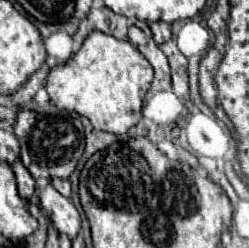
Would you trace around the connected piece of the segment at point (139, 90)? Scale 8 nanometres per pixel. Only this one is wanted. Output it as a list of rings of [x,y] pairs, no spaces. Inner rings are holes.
[[[91,32],[73,58],[49,72],[45,88],[57,108],[89,118],[95,130],[125,134],[141,120],[143,96],[151,82],[153,66],[133,44],[103,32]]]

